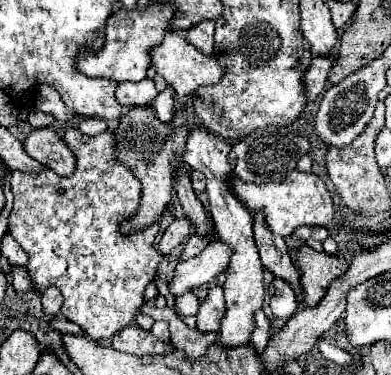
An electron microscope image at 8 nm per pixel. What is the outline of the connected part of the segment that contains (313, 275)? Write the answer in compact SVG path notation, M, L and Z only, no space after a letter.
M301 246L301 250L297 252L295 264L301 272L305 306L319 304L329 284L349 268L345 258L333 256L327 252L315 252L309 246Z

